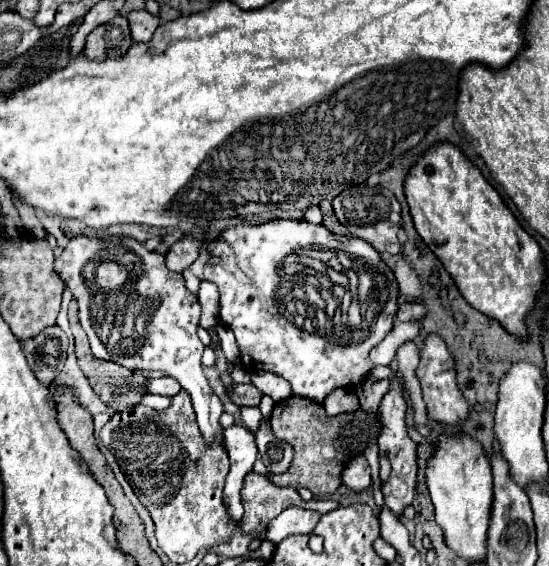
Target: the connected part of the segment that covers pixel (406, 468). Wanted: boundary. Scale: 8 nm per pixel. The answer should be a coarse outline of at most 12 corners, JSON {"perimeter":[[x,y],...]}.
{"perimeter":[[402,378],[380,402],[380,454],[392,464],[382,486],[400,518],[416,496],[416,444],[406,432]]}

